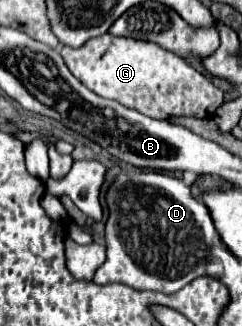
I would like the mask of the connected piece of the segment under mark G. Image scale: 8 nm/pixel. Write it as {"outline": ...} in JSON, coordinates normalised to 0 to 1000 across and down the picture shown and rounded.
{"outline":[[[426,104],[409,117],[376,117],[335,147],[260,141],[252,172],[293,227],[401,294],[483,307],[624,362],[855,362],[855,337],[864,356],[880,356],[888,337],[921,319],[921,276],[905,276],[880,252],[864,252],[822,215],[748,184],[731,166],[707,166],[632,129]]]}

